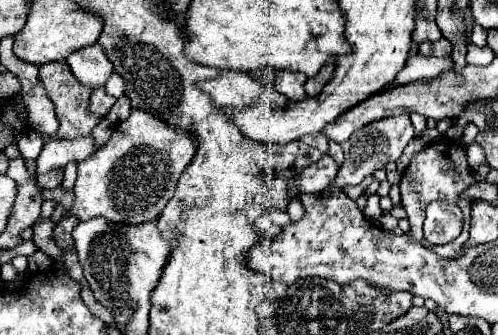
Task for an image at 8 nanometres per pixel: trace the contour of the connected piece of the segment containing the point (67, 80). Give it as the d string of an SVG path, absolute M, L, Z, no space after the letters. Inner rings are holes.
M62 60L62 62L50 62L50 64L44 64L40 66L40 80L48 92L48 98L52 100L54 108L56 108L56 118L58 118L58 138L66 138L66 140L72 140L72 138L80 138L80 136L88 136L92 132L92 128L102 120L102 116L98 114L92 114L88 110L90 106L90 94L92 94L92 88L80 84L76 80L76 76L70 72L70 66Z

